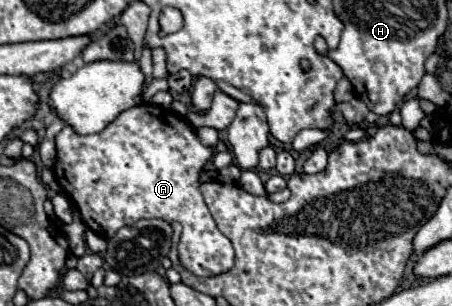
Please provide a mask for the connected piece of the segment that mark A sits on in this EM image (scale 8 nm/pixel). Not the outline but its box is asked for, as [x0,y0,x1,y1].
[54,103,234,277]

